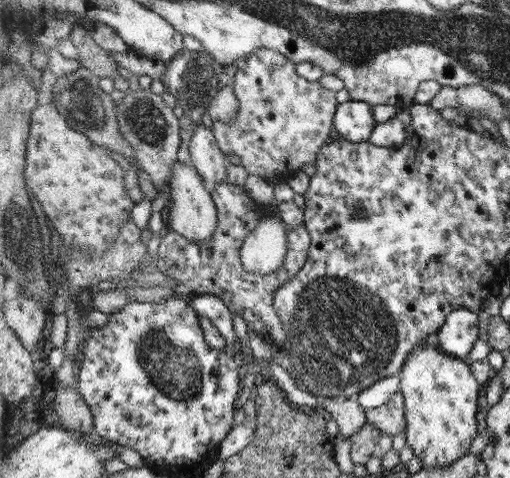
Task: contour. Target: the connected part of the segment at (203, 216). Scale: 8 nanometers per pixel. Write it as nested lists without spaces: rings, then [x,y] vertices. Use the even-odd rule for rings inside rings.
[[[180,160],[175,165],[166,190],[170,189],[173,199],[169,206],[170,223],[166,228],[186,236],[188,241],[203,243],[214,238],[220,227],[219,207],[198,169],[193,164]]]

